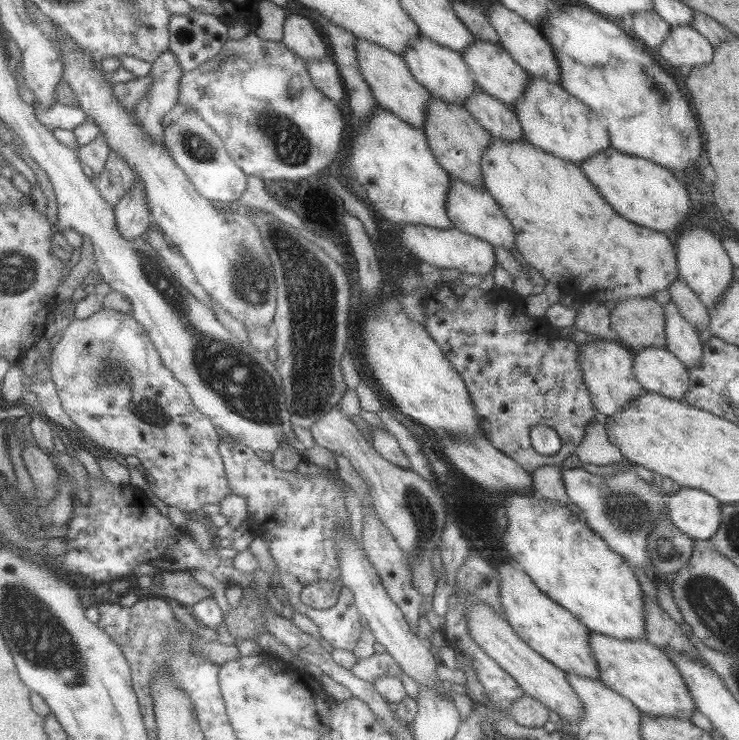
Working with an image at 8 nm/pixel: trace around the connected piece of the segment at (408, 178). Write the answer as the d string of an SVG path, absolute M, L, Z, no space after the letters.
M381 107L374 112L372 120L368 120L362 128L356 127L355 132L357 135L352 139L350 156L345 161L348 162L346 170L350 178L356 177L356 180L366 188L368 197L384 218L399 228L406 224L424 224L442 229L454 227L447 212L447 195L452 176L444 170L425 130L406 122L396 112Z

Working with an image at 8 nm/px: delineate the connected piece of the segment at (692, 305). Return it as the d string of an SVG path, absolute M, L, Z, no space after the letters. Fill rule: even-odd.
M676 277L668 289L671 300L676 302L684 320L688 320L698 333L710 328L708 308L700 302L698 294L681 277Z

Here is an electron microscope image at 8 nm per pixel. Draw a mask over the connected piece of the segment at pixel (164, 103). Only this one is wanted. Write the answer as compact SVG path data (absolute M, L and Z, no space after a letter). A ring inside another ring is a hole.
M172 50L162 54L153 66L150 75L154 76L156 81L152 83L152 89L139 105L137 116L152 140L165 142L164 118L180 103L181 78L186 71L180 63L180 57Z

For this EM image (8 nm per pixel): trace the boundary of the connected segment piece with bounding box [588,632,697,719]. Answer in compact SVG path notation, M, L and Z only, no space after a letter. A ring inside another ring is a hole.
M590 632L588 641L590 641L594 659L598 663L598 671L600 671L598 680L624 698L628 698L643 714L648 714L648 716L692 718L692 712L697 709L696 703L694 703L694 699L690 695L688 685L684 684L684 678L682 678L680 669L676 667L676 663L669 658L669 654L665 651L648 642L644 637L636 638L636 640L620 640L620 638L612 638L612 636L606 636L606 634Z

